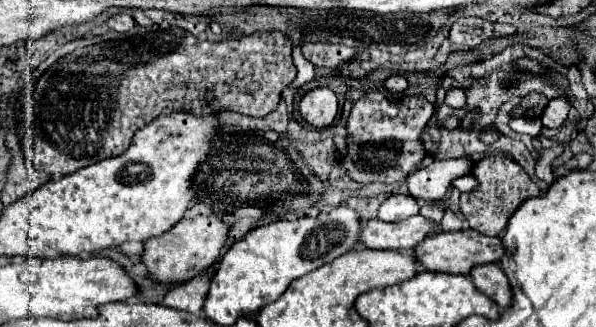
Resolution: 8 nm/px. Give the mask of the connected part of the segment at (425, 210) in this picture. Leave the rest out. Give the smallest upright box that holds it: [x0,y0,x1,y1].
[420,204,446,224]

